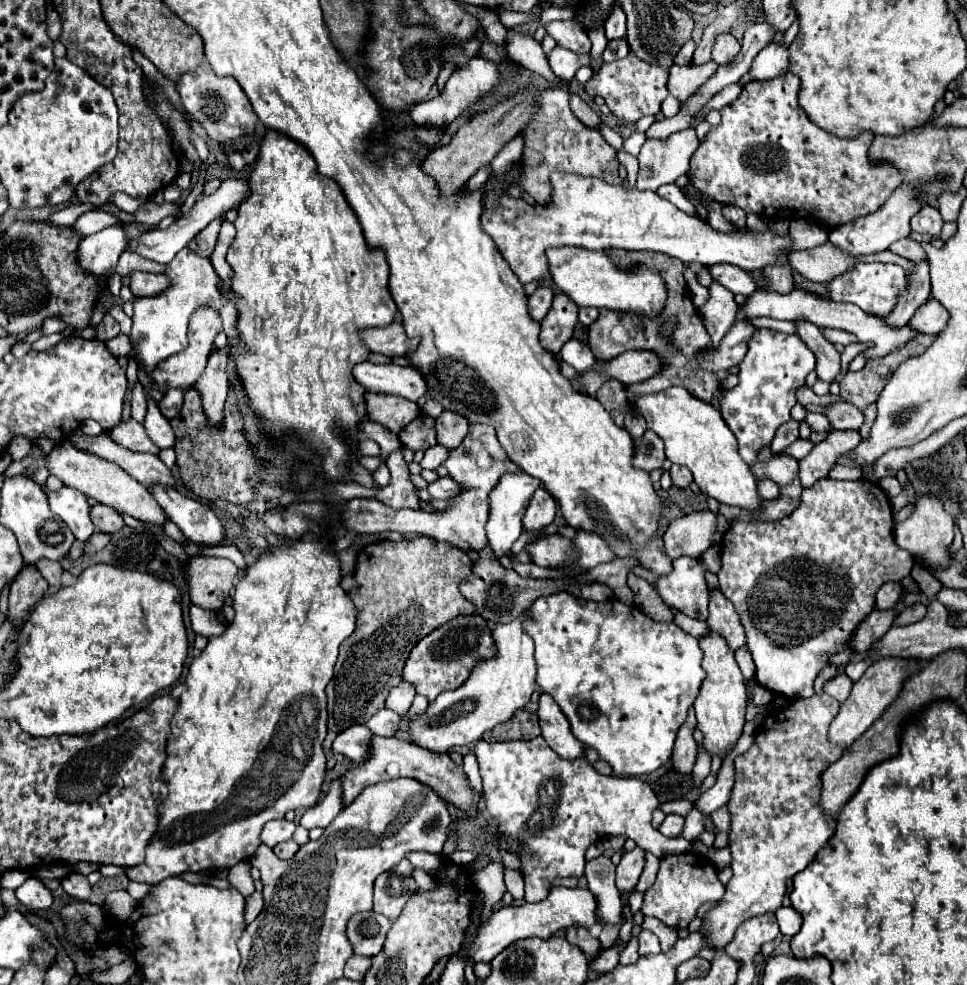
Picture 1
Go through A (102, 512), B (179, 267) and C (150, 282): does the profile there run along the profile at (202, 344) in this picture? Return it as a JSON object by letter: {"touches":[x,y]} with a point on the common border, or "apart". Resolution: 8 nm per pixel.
{"A":"apart","B":{"touches":[186,334]},"C":"apart"}

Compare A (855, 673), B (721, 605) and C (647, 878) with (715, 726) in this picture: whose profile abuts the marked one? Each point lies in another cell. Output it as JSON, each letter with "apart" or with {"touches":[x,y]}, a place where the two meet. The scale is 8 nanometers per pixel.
{"A":"apart","B":{"touches":[723,639]},"C":"apart"}

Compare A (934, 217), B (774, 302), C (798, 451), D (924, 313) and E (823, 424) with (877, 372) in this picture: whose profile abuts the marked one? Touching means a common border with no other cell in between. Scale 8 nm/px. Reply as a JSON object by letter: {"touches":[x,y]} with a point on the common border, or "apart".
{"A":"apart","B":{"touches":[893,351]},"C":"apart","D":{"touches":[928,333]},"E":"apart"}

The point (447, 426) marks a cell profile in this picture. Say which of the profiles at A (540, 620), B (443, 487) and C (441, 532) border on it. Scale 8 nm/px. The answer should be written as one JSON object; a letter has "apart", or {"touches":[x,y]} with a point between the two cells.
{"A":"apart","B":"apart","C":{"touches":[463,438]}}

